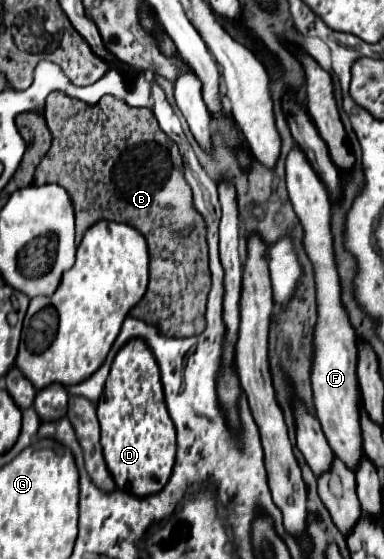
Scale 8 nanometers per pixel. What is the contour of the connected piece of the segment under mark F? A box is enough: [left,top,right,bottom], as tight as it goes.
[286,145,364,471]

